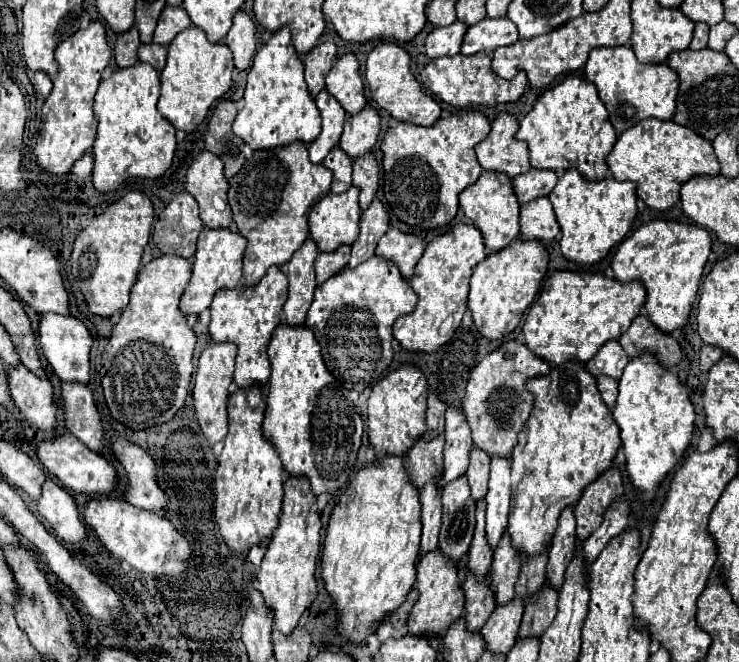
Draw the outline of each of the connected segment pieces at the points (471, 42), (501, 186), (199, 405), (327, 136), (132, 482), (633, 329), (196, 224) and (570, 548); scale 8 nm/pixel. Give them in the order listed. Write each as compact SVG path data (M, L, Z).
M486 17L486 19L468 27L468 31L464 35L464 43L462 43L462 53L464 55L472 55L478 51L492 53L494 49L512 45L518 39L520 39L518 29L514 27L514 23L510 23L510 19Z
M482 171L478 181L460 193L460 207L464 209L466 217L482 231L486 251L500 251L520 233L520 225L518 225L520 203L518 197L514 195L512 179L506 179L506 175L502 173Z
M214 341L208 343L208 347L202 351L198 359L198 371L194 377L192 397L194 397L196 417L210 445L216 445L220 439L224 439L228 429L226 401L228 401L228 387L232 383L232 373L234 373L234 359L236 359L234 343L214 343Z
M322 89L322 93L316 95L316 105L322 115L322 133L310 143L308 153L312 163L322 163L322 159L328 155L328 151L338 145L338 139L342 135L342 125L346 119L344 107Z
M112 439L112 445L116 459L124 465L128 473L126 501L150 513L164 515L168 505L168 493L158 485L156 461L142 447L130 441Z
M638 315L618 341L628 357L638 357L644 349L648 349L664 367L676 365L682 357L678 341L672 335L658 331L646 315Z
M180 191L166 205L154 223L152 239L160 253L190 259L196 253L196 239L202 229L198 203L188 191Z
M564 507L558 519L556 533L552 537L552 547L550 547L550 561L546 567L546 579L548 583L558 589L564 583L564 571L568 563L572 561L572 553L576 547L576 521L574 521L574 509Z

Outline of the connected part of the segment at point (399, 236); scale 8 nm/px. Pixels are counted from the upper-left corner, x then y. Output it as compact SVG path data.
M390 225L386 235L382 235L382 239L378 241L376 253L386 257L386 259L394 259L394 263L398 265L400 273L408 279L414 273L414 265L418 263L420 255L424 251L424 243L418 235L412 233L402 233L398 227Z

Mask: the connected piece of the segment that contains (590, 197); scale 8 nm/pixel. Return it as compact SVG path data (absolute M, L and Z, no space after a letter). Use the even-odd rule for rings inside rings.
M574 169L564 171L558 177L558 183L550 193L550 201L560 223L560 249L564 257L584 265L592 265L604 259L608 251L618 245L632 229L632 221L638 213L638 195L634 183L616 181L614 177L606 177L602 181L586 181Z

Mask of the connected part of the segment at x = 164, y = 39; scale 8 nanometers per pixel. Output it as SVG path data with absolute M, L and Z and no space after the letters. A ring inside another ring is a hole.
M166 5L162 9L162 15L160 15L156 31L154 31L154 43L168 45L176 37L176 33L186 29L188 25L190 25L190 17L186 15L184 7Z

